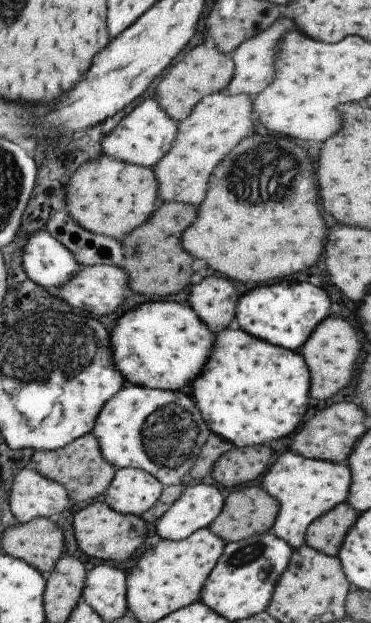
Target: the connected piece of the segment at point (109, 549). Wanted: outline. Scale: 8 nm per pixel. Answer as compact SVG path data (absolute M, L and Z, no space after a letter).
M105 501L91 503L79 510L73 517L72 525L76 543L87 556L119 563L136 554L151 529L142 516L116 512Z

